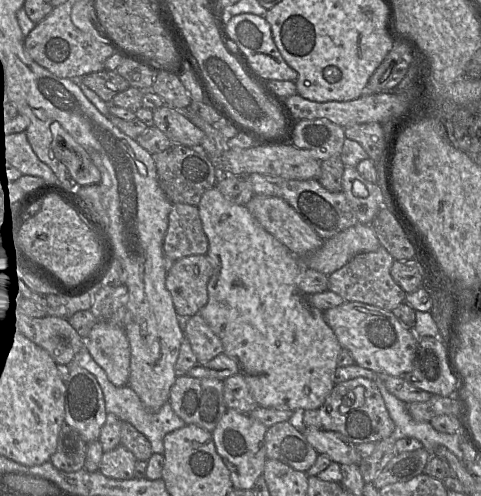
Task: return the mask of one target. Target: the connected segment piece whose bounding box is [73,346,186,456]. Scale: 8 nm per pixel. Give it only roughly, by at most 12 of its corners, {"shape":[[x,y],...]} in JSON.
{"shape":[[85,346],[73,362],[97,379],[107,413],[147,437],[164,456],[164,437],[186,423],[170,402],[149,411],[128,385],[116,387]]}

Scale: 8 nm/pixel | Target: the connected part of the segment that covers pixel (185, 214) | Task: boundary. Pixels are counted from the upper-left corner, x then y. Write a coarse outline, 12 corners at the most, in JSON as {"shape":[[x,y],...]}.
{"shape":[[175,203],[163,242],[174,261],[207,255],[198,206]]}

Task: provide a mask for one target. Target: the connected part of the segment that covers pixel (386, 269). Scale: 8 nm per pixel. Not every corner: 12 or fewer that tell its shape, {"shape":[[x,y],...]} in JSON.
{"shape":[[383,246],[329,275],[345,301],[392,311],[407,294]]}

